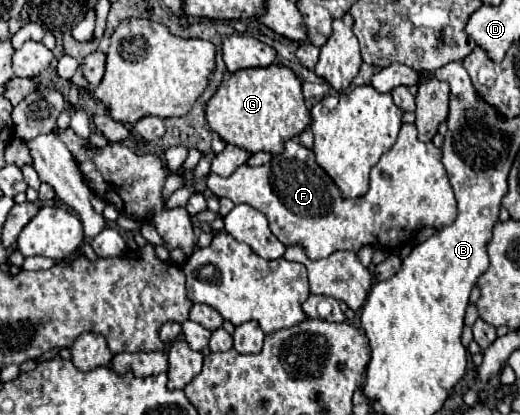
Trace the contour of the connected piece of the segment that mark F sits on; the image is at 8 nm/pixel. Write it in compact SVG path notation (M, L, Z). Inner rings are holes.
M403 125L397 143L371 169L371 189L361 197L361 201L343 199L335 183L331 183L329 175L317 165L313 151L305 149L295 139L287 141L283 153L275 157L275 163L267 163L261 167L241 165L229 177L219 177L217 173L209 173L207 187L217 197L229 197L233 203L247 203L259 209L267 217L269 229L275 233L275 237L285 247L297 243L303 245L309 259L325 259L339 249L359 251L365 245L377 245L391 251L395 247L403 247L419 227L445 227L451 225L457 217L457 201L453 197L453 189L449 185L445 167L441 163L441 149L433 147L431 143L419 141L415 125Z

